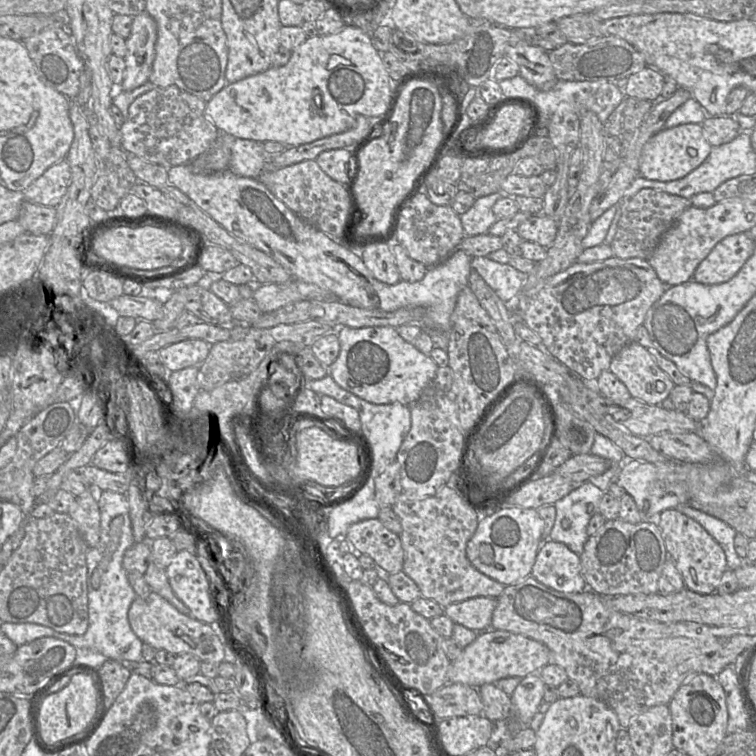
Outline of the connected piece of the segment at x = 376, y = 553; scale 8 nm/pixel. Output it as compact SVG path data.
M377 519L353 524L346 538L361 553L369 555L388 574L403 571L404 550L401 537Z

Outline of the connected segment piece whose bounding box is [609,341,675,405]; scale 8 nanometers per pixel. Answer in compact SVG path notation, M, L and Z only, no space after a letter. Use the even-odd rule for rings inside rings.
M634 341L612 358L609 370L627 387L631 397L651 405L659 405L675 386L648 349Z

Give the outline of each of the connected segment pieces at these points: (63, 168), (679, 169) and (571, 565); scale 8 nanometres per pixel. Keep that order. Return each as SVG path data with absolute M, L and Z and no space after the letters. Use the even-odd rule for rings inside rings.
M65 159L50 166L25 190L26 201L56 207L67 191L71 168Z
M688 123L663 128L643 146L639 160L639 175L662 182L683 178L703 163L711 148L704 137L701 124Z
M548 539L541 545L531 575L543 585L563 593L580 593L588 587L582 575L580 555L564 543Z

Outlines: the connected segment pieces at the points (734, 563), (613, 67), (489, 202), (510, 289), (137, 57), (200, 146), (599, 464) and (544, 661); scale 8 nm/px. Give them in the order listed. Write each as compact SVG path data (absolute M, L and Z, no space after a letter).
M680 504L676 509L697 521L721 545L729 569L736 570L744 563L744 560L735 551L734 538L737 531L734 528L724 521L687 504Z
M613 35L589 39L581 44L566 42L548 55L555 78L566 81L608 81L616 84L618 80L648 66L643 54L626 40Z
M496 193L477 198L473 206L460 215L462 227L466 236L476 236L488 233L490 227L498 220L492 207L503 194Z
M487 256L472 257L471 268L503 302L515 300L528 277L528 274L518 271L511 265L498 263Z
M146 10L133 17L131 34L126 39L126 67L120 84L122 90L131 91L149 81L157 35L157 23Z
M176 86L156 87L142 94L130 104L128 118L119 127L121 147L166 168L192 162L219 136L219 130L206 115L206 103Z
M590 453L576 454L555 469L556 473L574 483L583 483L590 477L603 474L610 467L606 459Z
M488 629L463 648L460 656L451 661L448 669L448 682L461 683L474 688L495 683L507 677L520 677L538 673L551 661L547 646L529 637L504 630Z

